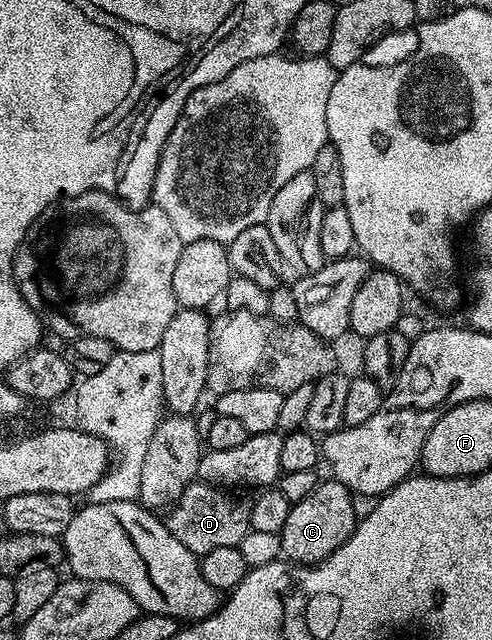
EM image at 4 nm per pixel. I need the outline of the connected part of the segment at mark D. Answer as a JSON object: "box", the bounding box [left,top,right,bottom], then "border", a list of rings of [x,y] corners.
{"box":[164,480,251,556],"border":[[[201,480],[191,482],[188,488],[184,488],[180,500],[169,507],[164,518],[166,527],[170,529],[172,536],[176,536],[176,540],[180,540],[184,544],[184,548],[188,548],[192,553],[199,556],[212,552],[212,548],[237,546],[243,536],[251,530],[250,506],[247,503],[237,502],[230,494],[233,493],[217,486],[210,486],[207,482]]]}

